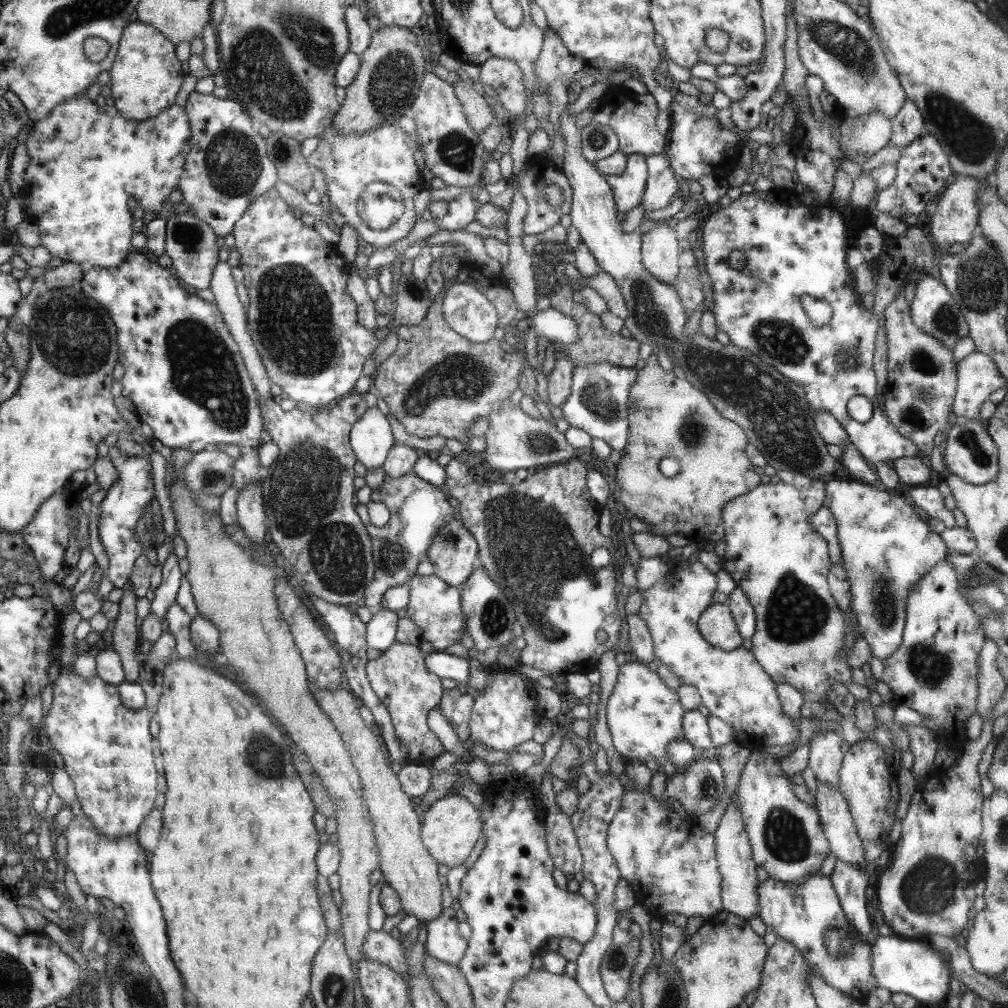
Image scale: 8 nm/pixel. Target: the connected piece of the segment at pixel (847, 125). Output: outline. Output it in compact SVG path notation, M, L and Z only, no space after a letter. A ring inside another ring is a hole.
M882 112L846 118L840 122L839 147L847 157L874 156L889 146L893 138L893 122Z

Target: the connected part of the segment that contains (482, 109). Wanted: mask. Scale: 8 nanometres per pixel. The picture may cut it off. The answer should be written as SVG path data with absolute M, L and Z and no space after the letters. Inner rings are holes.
M459 79L453 86L465 108L465 114L469 118L470 125L478 134L487 132L492 123L495 122L491 106L476 91L473 82Z

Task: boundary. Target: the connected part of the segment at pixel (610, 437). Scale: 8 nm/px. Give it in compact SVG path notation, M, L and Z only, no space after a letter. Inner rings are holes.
M608 361L581 364L573 372L573 394L561 406L564 419L571 426L586 431L592 438L599 438L612 449L623 454L628 444L629 390L638 377L638 367L622 368Z

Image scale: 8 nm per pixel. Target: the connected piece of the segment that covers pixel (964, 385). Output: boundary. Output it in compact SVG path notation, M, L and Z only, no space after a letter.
M973 351L957 364L957 387L952 414L960 421L972 420L985 424L980 407L993 392L1006 387L1007 381L993 357Z

